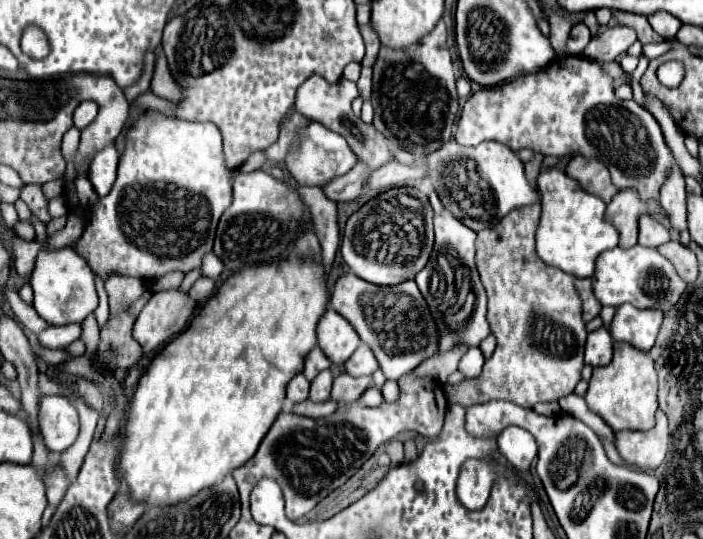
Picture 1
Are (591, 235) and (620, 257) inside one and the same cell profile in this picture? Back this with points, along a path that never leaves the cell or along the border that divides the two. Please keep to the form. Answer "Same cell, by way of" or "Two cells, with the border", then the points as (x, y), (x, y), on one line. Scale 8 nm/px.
Two cells, with the border (591, 278), (594, 275), (596, 258), (598, 258), (598, 256), (604, 250), (611, 250), (612, 248), (618, 247)

